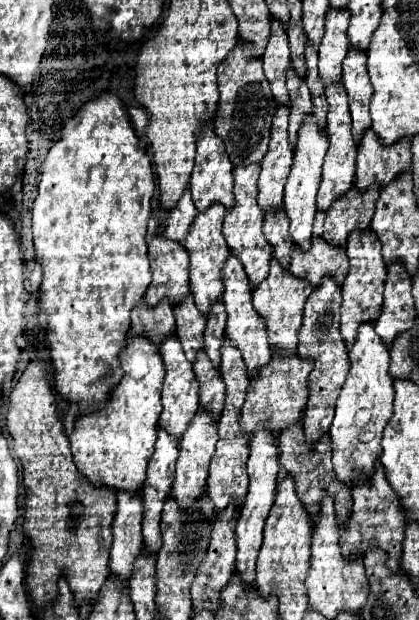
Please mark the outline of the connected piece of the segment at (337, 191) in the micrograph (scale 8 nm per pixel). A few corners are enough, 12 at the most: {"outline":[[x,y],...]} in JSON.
{"outline":[[342,83],[326,87],[328,153],[318,209],[344,197],[356,171],[356,143]]}

